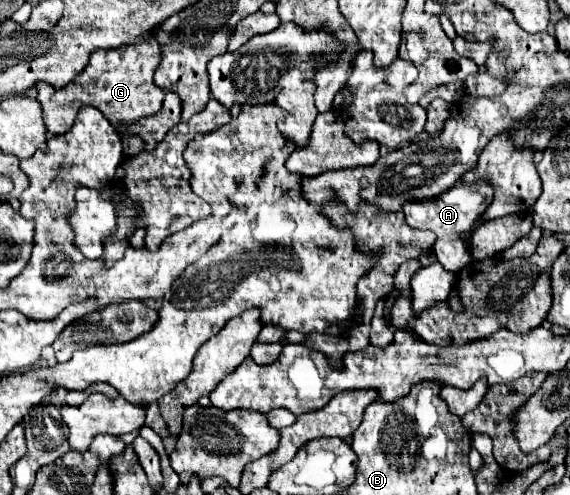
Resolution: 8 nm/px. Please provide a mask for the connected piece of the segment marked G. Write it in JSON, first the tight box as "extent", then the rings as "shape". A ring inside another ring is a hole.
{"extent":[36,35,164,135],"shape":[[[150,35],[148,39],[136,45],[108,49],[108,51],[98,49],[96,53],[90,55],[90,61],[84,67],[84,71],[62,89],[54,89],[44,81],[36,83],[46,129],[52,135],[62,135],[64,131],[68,131],[68,127],[72,127],[80,111],[80,105],[86,107],[92,105],[98,111],[102,111],[116,131],[120,131],[120,125],[128,127],[142,117],[154,115],[156,111],[160,111],[164,99],[164,91],[156,87],[152,79],[152,73],[158,67],[158,63],[160,63],[160,43],[156,43],[156,37]]]}

